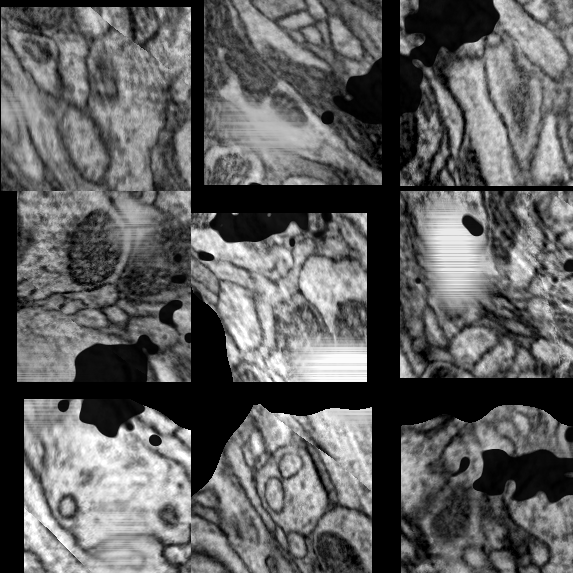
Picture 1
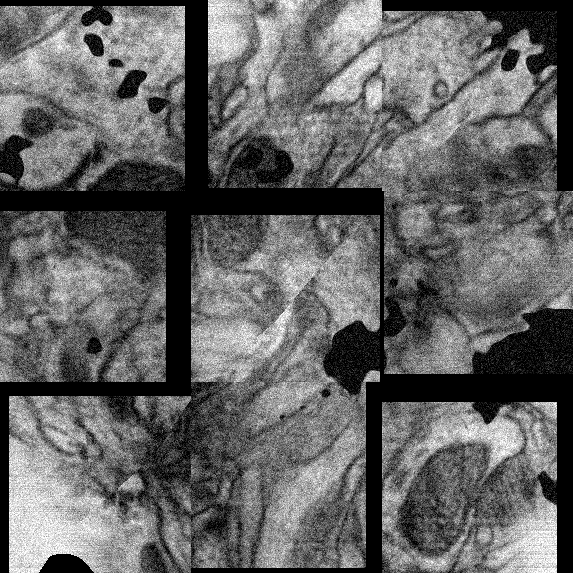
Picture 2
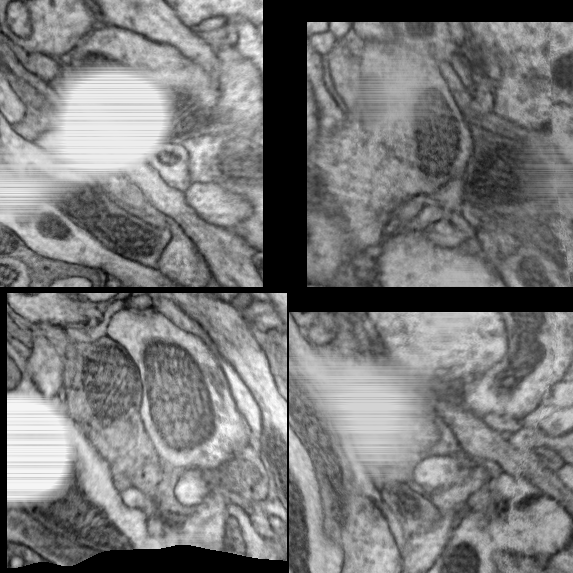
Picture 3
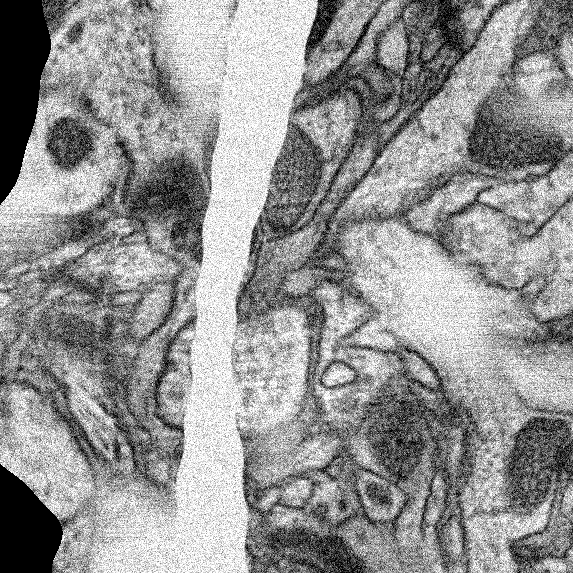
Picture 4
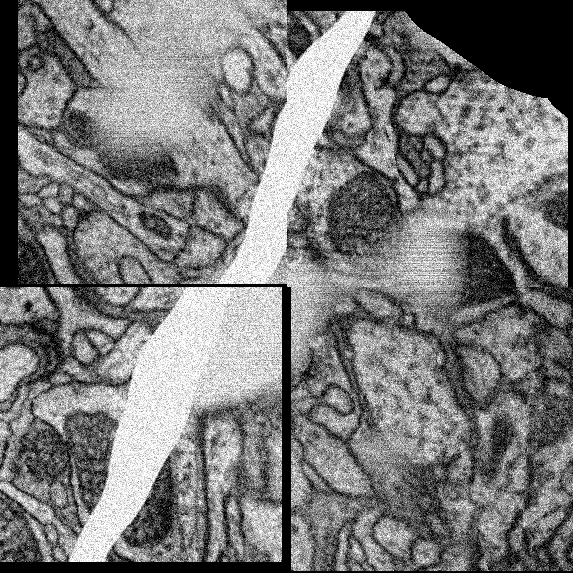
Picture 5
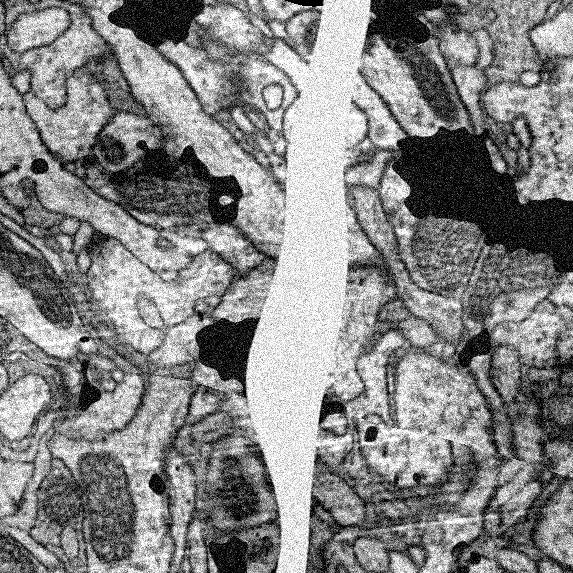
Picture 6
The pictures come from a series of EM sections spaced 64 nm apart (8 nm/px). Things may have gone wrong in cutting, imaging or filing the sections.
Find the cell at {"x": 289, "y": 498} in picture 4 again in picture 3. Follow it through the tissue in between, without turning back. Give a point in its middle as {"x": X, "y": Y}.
{"x": 436, "y": 473}

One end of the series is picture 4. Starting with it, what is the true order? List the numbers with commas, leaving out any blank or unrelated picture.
4, 6, 5, 2, 1, 3

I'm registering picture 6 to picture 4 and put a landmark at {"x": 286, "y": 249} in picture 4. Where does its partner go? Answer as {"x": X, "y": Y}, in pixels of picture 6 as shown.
{"x": 432, "y": 308}

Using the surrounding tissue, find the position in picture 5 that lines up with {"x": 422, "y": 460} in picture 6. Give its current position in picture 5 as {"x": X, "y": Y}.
{"x": 437, "y": 446}

